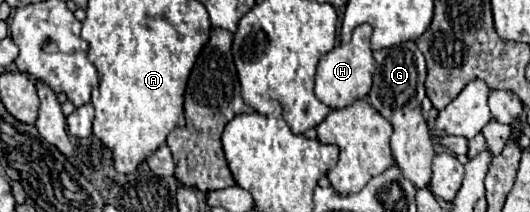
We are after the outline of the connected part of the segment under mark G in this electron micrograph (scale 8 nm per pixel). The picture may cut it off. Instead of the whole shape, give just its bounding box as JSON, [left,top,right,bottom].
[368,42,436,188]

